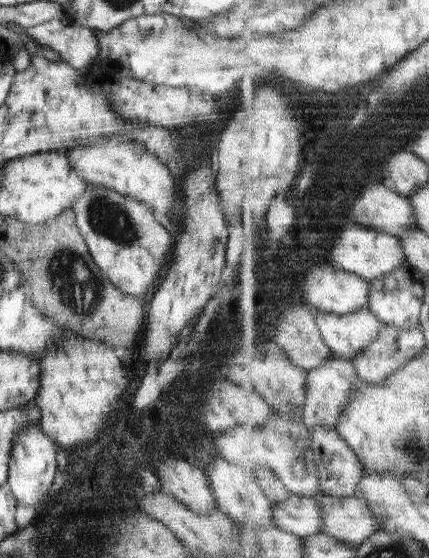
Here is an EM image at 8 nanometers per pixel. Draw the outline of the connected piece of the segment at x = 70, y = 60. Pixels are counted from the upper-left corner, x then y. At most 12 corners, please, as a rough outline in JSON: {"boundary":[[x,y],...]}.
{"boundary":[[64,18],[23,27],[75,69],[99,55],[91,28]]}

